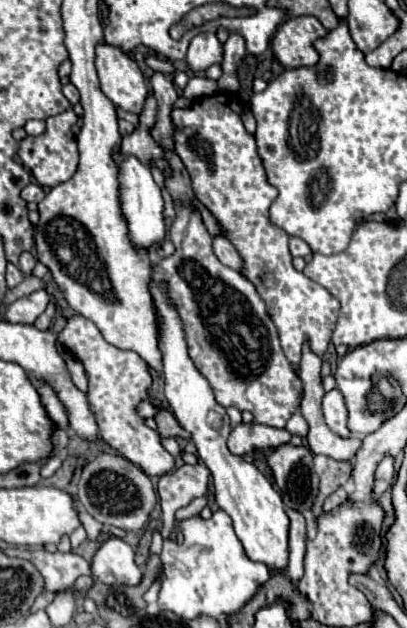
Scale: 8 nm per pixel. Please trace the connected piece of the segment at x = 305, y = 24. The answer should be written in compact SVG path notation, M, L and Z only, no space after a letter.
M291 16L277 28L271 50L285 68L311 66L319 60L313 42L325 34L327 30L315 16Z

